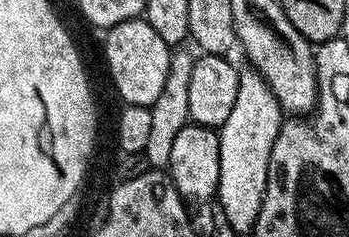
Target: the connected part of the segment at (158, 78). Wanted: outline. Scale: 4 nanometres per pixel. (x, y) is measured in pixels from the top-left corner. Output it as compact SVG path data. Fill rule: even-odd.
M135 19L132 21L125 21L119 25L113 25L111 29L105 34L106 37L106 65L110 68L110 77L114 80L114 89L123 98L121 99L127 105L154 105L156 99L160 99L160 91L164 91L164 79L168 79L168 67L170 66L170 54L172 52L171 46L164 43L164 39L160 39L160 35L156 35L156 31L152 31L152 27L144 19Z

